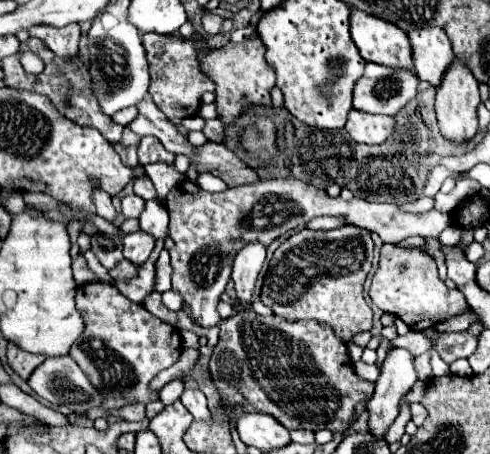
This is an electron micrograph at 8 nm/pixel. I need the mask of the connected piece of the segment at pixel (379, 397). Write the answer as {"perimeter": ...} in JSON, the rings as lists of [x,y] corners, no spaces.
{"perimeter":[[[394,349],[382,363],[382,373],[368,403],[370,431],[376,437],[384,437],[386,429],[398,417],[400,399],[418,379],[412,361],[414,355],[410,355],[406,349]]]}

